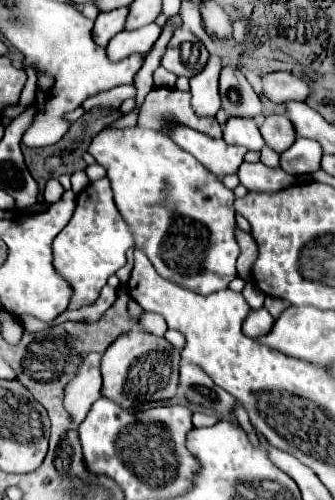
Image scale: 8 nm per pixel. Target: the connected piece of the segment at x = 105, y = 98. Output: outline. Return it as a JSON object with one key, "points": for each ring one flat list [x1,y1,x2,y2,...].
{"points":[[123,85,123,87,115,87,115,89,109,89,109,91,103,91,103,93,97,93,95,97,89,97,83,107,85,111,93,109,93,107,107,107,107,109,119,109,119,105,125,101,125,99,131,99,135,97,135,87,131,85]]}

